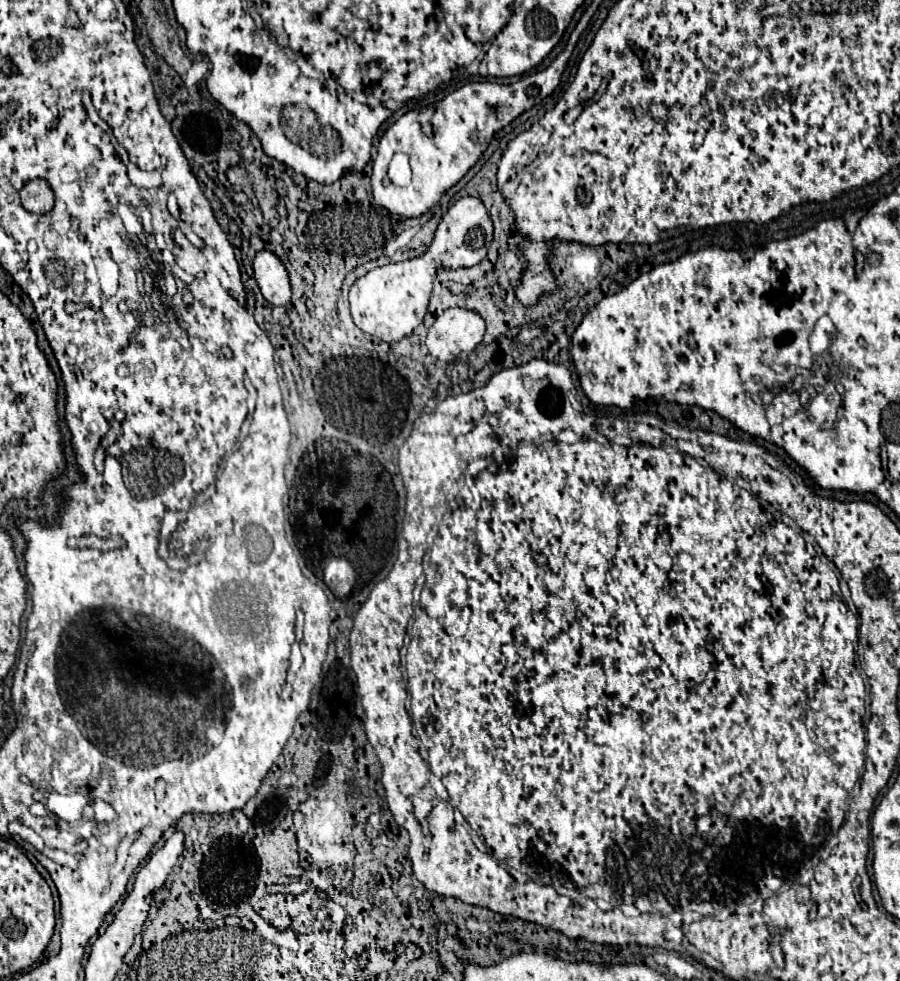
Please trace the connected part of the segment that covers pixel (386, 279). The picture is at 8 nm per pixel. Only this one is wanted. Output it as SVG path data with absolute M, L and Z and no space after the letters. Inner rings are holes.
M466 196L454 203L444 215L434 233L434 239L424 255L406 263L388 263L376 267L350 287L350 311L354 323L382 341L400 341L410 335L424 319L428 299L438 269L458 269L478 265L490 245L490 217L479 198Z

